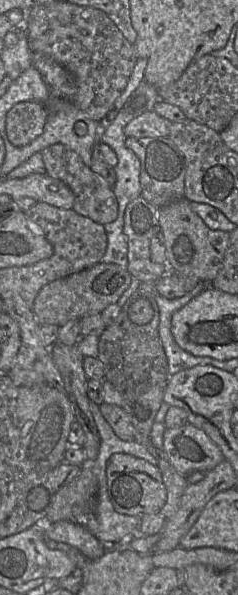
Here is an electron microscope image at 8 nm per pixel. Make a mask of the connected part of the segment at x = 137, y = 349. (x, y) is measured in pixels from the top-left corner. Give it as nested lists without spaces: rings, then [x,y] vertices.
[[[140,282],[137,290],[130,296],[114,322],[106,326],[99,337],[97,358],[104,366],[105,379],[122,395],[122,409],[129,416],[134,427],[135,441],[143,445],[158,461],[167,499],[160,513],[168,520],[178,511],[182,495],[188,486],[186,477],[179,474],[170,463],[164,450],[156,448],[151,441],[151,429],[156,414],[163,401],[163,394],[171,377],[168,373],[168,361],[159,336],[159,308],[156,302],[156,282]]]

